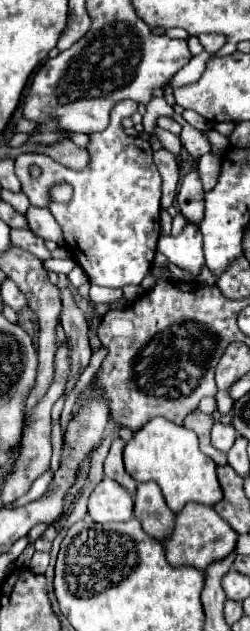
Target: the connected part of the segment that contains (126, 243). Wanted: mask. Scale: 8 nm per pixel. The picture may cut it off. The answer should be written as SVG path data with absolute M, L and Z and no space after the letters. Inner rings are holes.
M122 100L120 104L114 106L114 110L110 114L108 128L104 132L90 134L90 144L88 144L90 164L82 172L70 170L70 168L54 162L46 154L28 152L28 154L20 154L16 158L16 176L20 178L22 192L30 198L30 204L40 206L40 208L48 208L52 212L52 216L56 218L56 222L62 228L64 244L66 244L70 258L78 266L84 268L86 276L90 278L90 284L108 286L108 288L124 288L128 284L140 284L142 278L146 276L146 272L152 268L156 242L160 238L160 186L162 186L162 178L158 174L158 168L152 162L150 150L146 150L146 148L150 148L148 140L126 136L126 132L122 128L122 118L126 114L134 114L136 108L138 108L136 102ZM32 166L40 168L40 176L36 176L36 178L30 176ZM60 182L66 182L72 186L74 194L72 194L70 202L54 202L50 198L52 186L56 186Z

